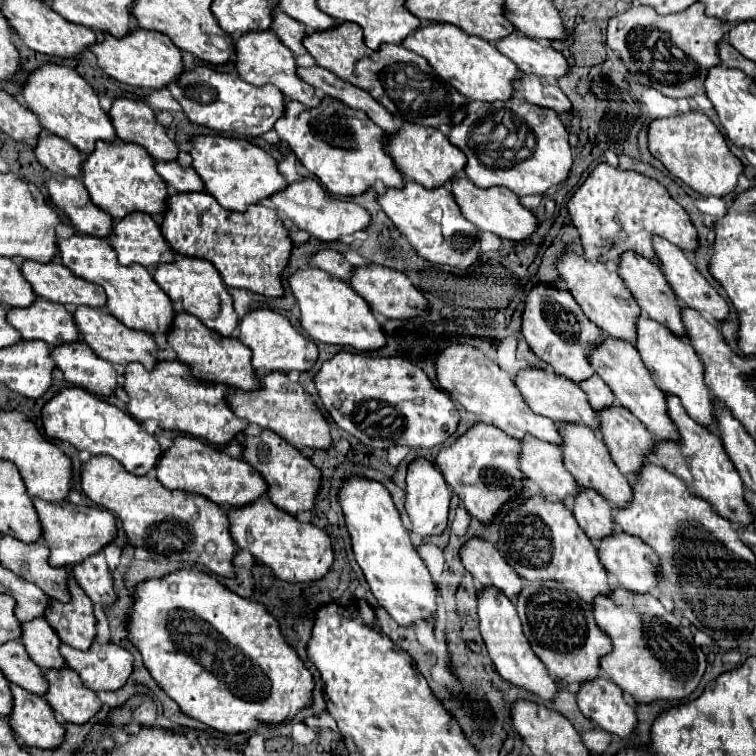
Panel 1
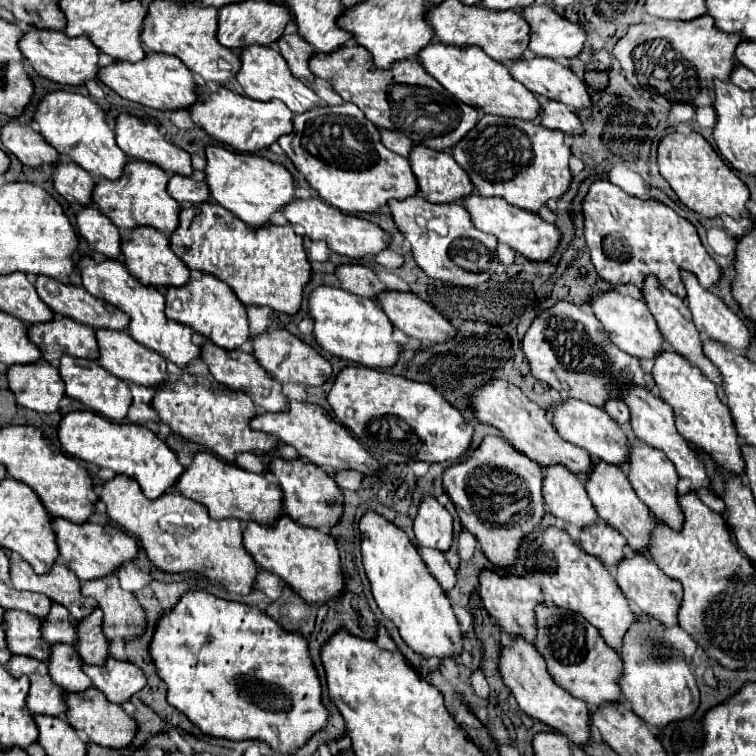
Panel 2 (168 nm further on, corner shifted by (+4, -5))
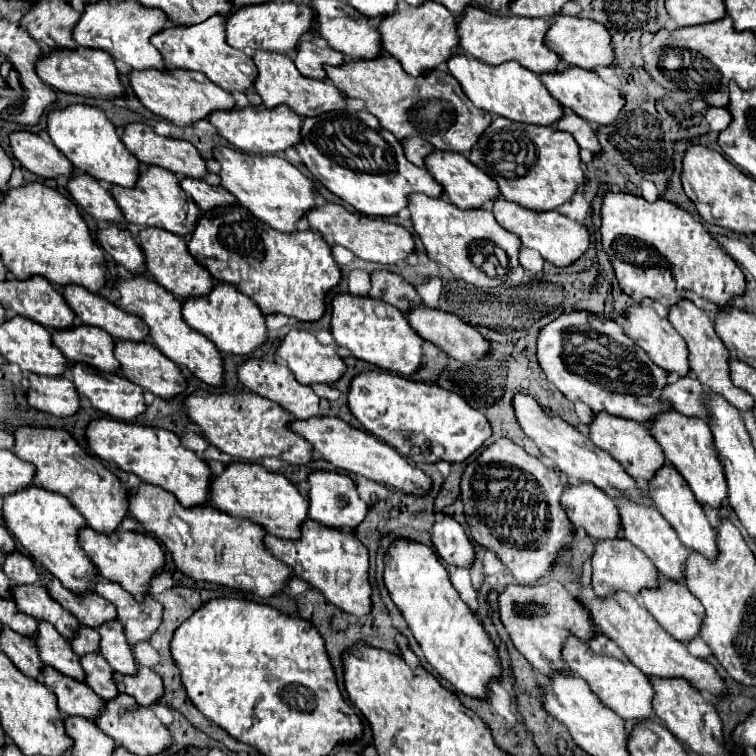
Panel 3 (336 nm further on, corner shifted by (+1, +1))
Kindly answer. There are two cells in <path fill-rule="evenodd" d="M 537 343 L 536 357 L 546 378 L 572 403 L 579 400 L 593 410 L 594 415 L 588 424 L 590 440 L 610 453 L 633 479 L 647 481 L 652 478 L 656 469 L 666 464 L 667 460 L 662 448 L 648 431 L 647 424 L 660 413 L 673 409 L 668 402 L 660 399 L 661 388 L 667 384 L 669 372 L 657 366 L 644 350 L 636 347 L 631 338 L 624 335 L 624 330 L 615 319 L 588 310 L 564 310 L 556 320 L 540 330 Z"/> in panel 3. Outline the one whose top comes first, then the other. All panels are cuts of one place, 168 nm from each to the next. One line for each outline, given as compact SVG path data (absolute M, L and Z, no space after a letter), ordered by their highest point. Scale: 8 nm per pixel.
M564 310L556 320L540 330L537 343L536 357L541 372L572 403L579 400L587 404L594 413L606 411L609 415L629 418L643 424L650 424L660 413L673 409L668 402L660 399L661 388L667 384L669 372L657 366L644 350L636 347L631 338L624 335L624 330L615 319L605 318L588 310Z
M606 411L594 413L588 424L588 437L598 448L610 453L610 456L623 465L624 471L633 476L633 479L642 478L647 481L657 468L667 463L662 448L648 431L647 424L629 418L609 415Z

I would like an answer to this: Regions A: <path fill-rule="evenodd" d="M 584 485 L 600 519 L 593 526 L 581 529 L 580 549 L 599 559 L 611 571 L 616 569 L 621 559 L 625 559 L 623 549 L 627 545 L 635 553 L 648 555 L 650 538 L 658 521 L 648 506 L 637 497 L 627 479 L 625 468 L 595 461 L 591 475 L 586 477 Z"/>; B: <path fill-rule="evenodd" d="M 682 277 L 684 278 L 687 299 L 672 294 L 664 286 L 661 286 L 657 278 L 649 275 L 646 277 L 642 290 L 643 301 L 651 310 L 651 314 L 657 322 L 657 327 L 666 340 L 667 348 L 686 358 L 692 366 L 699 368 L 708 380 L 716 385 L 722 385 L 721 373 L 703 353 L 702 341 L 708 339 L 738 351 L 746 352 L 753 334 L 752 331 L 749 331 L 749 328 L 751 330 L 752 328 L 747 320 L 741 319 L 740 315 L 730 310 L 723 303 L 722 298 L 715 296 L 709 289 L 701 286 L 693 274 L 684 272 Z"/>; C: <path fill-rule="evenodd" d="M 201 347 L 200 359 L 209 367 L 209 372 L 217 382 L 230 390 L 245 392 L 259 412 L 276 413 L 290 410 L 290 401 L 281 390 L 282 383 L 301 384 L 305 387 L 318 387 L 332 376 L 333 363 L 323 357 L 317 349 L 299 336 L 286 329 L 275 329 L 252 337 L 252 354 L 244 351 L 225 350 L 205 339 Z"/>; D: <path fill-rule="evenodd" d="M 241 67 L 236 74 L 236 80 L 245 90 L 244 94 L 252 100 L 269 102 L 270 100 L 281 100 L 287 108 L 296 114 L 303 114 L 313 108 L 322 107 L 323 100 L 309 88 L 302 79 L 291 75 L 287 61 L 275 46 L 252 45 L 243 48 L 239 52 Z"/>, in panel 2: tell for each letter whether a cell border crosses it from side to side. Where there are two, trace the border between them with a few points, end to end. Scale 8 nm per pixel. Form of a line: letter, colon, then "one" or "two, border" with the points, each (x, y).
A: two, border (599, 519), (606, 521), (612, 526), (628, 544)
B: two, border (686, 299), (685, 302), (691, 314), (692, 322), (699, 332), (699, 336), (703, 339)
C: two, border (252, 353), (255, 360), (266, 372), (281, 383)
D: one

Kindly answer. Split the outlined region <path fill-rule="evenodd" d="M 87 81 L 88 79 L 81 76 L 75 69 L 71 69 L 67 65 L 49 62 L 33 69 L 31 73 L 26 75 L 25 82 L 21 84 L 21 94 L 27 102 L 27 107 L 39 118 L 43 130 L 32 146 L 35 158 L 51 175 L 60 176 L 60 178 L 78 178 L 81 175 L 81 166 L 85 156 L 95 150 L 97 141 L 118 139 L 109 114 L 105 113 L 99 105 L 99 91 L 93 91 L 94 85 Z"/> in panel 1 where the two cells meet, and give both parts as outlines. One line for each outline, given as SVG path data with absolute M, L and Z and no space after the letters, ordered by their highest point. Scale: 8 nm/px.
M49 62L33 69L21 84L21 94L29 110L39 118L42 130L64 137L84 156L95 150L97 141L118 139L109 114L99 105L99 91L93 91L94 85L87 81L75 69Z
M43 131L32 146L35 158L51 175L76 177L81 175L85 156L64 137Z

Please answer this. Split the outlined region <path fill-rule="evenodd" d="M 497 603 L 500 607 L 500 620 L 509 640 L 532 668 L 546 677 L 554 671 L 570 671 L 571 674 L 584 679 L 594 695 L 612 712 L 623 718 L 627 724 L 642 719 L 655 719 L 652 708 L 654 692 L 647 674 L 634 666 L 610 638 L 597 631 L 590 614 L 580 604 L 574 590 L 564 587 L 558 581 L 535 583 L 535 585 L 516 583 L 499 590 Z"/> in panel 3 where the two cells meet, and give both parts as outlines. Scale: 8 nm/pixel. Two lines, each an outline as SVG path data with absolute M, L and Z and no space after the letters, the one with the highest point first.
M558 581L505 586L499 590L497 603L500 607L500 620L509 640L529 665L546 677L554 671L567 671L561 650L568 635L586 640L591 639L597 631L590 614L580 604L574 590L564 587Z
M596 631L591 639L568 635L561 650L567 671L587 682L594 695L627 724L642 719L655 719L652 708L654 692L647 674L634 666L610 638Z

